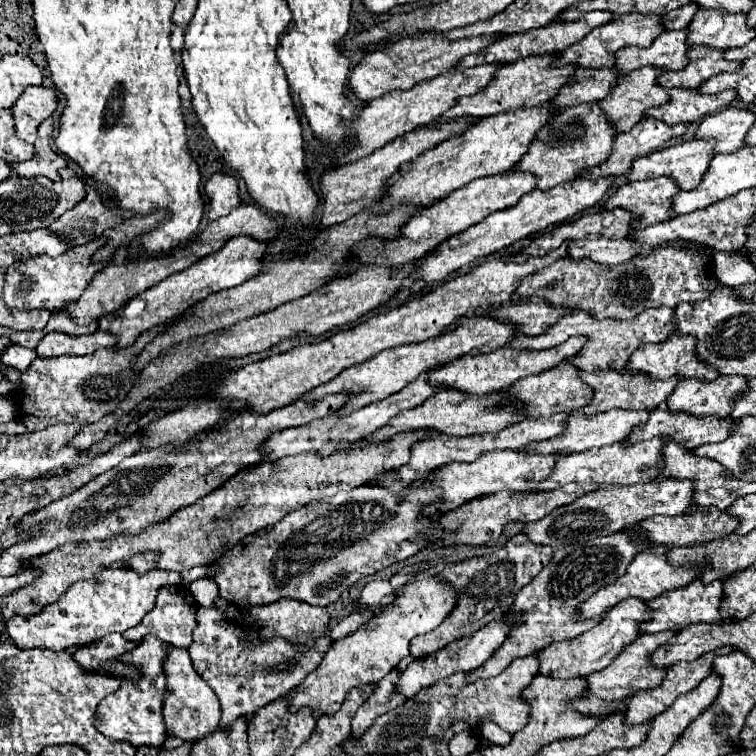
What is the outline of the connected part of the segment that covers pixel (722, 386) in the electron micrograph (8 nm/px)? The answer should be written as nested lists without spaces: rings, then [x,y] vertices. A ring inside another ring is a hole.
[[[721,375],[711,383],[695,383],[695,379],[685,379],[675,385],[675,391],[667,399],[669,411],[681,411],[695,417],[717,417],[725,419],[731,413],[731,405],[737,395],[741,395],[747,387],[747,379],[739,379],[739,375]]]

